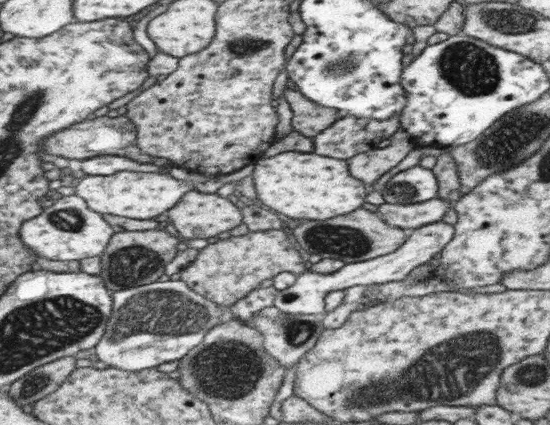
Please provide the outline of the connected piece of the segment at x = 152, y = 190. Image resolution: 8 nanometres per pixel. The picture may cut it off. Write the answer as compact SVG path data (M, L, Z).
M123 170L110 176L86 175L80 179L75 194L82 196L99 214L114 214L136 220L148 220L172 210L184 194L194 191L194 180L178 180L166 174L152 174L152 172L136 172Z

